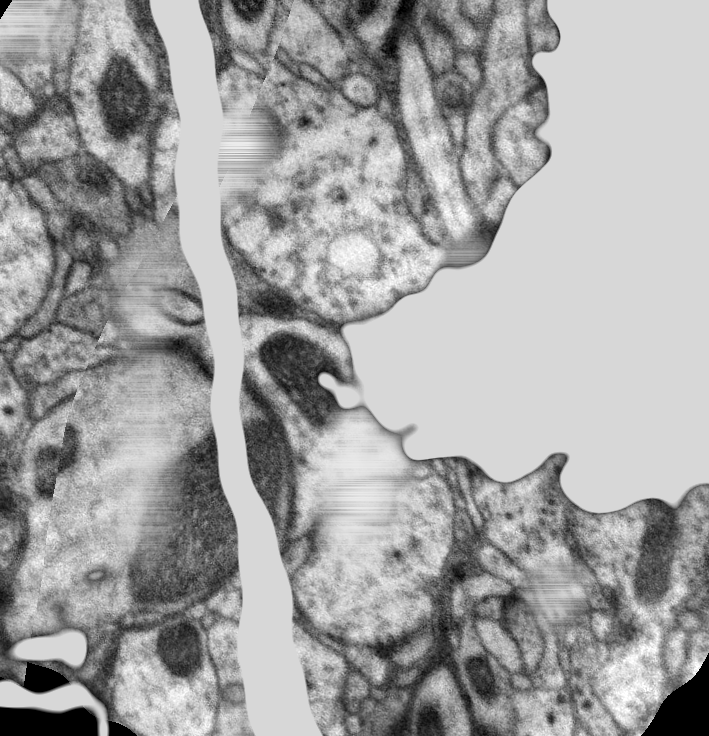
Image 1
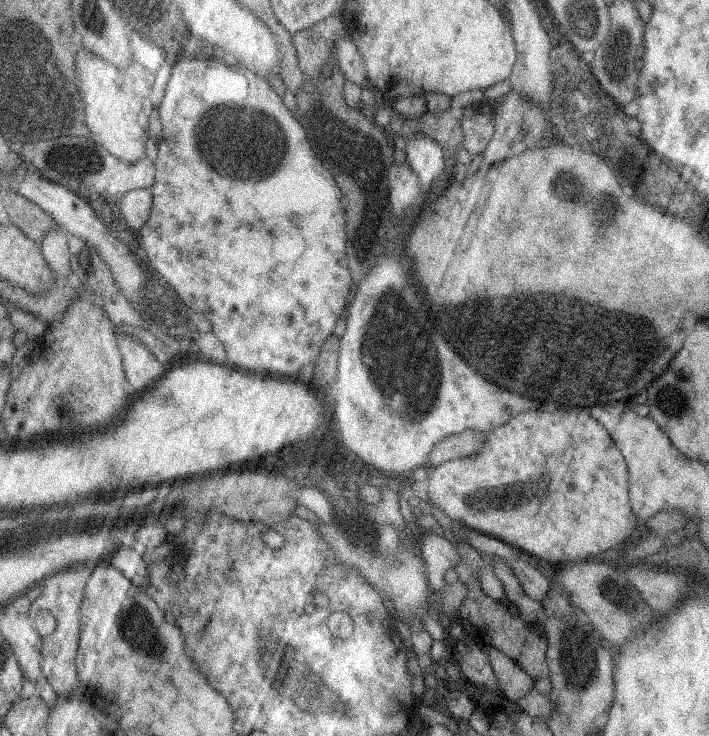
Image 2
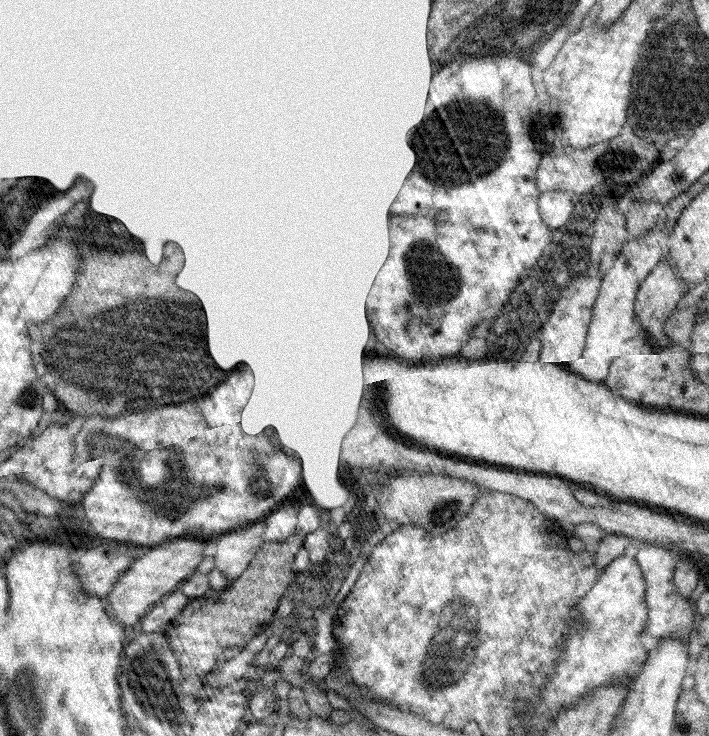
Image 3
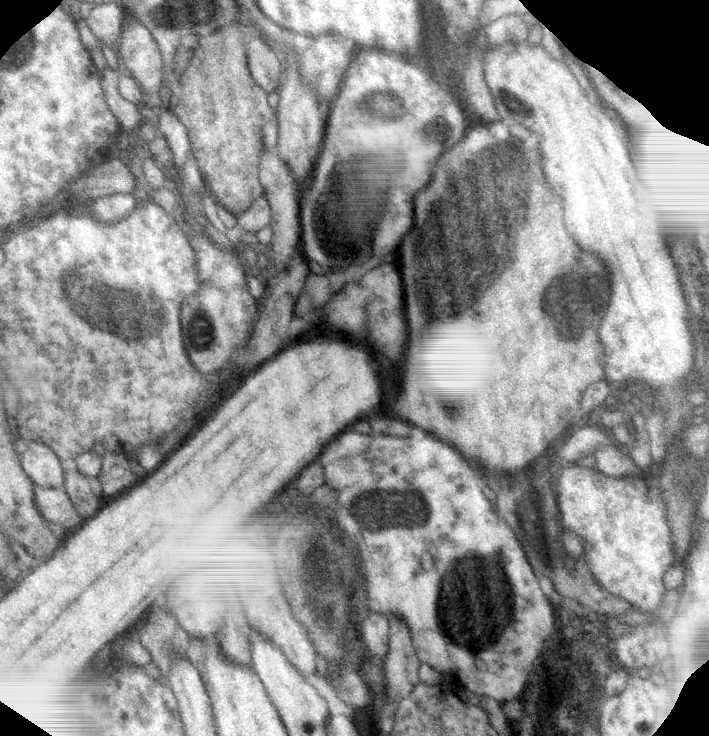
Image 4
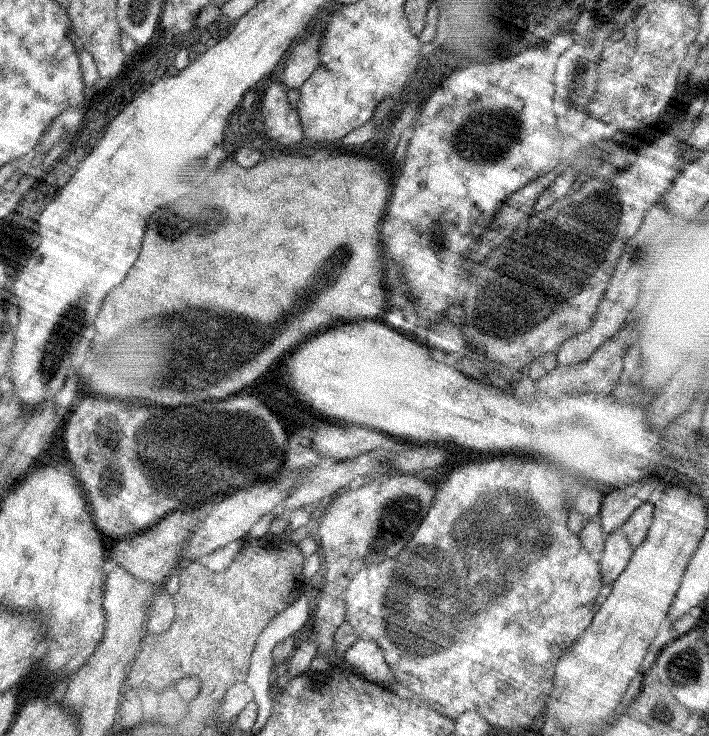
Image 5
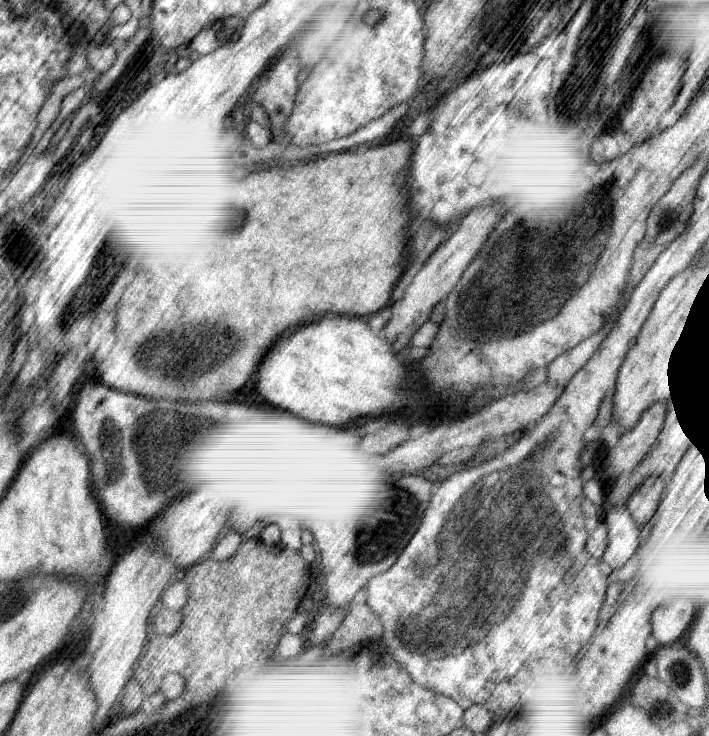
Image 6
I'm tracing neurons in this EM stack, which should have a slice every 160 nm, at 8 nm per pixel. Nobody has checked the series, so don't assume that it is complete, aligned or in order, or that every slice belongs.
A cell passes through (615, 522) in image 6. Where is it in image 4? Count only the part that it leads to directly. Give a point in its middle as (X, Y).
(38, 462)

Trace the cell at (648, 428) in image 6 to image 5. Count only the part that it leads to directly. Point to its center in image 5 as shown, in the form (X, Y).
(684, 387)

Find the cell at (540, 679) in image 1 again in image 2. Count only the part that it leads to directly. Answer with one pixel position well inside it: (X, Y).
(511, 681)

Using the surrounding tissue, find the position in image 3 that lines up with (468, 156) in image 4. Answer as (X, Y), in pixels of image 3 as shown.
(98, 393)

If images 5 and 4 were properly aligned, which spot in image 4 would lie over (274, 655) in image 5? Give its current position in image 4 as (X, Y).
(160, 142)

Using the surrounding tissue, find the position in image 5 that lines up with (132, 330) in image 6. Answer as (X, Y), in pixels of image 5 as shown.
(132, 330)

